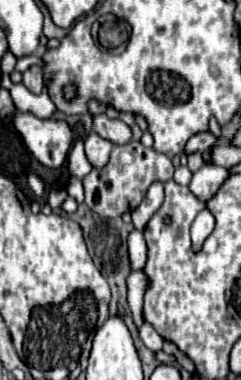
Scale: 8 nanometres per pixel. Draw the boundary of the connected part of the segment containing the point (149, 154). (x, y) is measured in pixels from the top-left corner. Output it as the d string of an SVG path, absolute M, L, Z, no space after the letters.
M129 141L127 145L115 145L111 151L111 159L105 167L93 169L85 179L85 203L103 217L121 217L125 211L133 211L141 199L145 197L147 189L155 181L169 181L173 179L173 163L167 155L157 153L155 149L143 147L139 141Z

